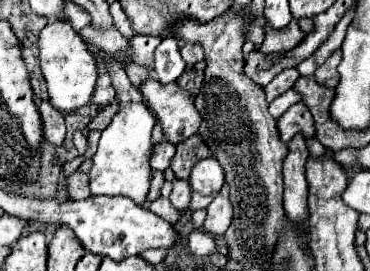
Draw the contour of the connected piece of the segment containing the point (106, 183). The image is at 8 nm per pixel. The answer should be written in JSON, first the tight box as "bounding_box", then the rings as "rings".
{"bounding_box":[88,58,154,204],"rings":[[[104,58],[106,60],[106,72],[110,72],[112,86],[120,100],[120,110],[112,118],[110,126],[102,130],[98,150],[92,156],[92,168],[88,172],[90,176],[90,192],[92,194],[104,194],[104,196],[126,196],[134,200],[136,204],[146,202],[146,192],[150,188],[150,154],[152,154],[152,128],[154,128],[154,116],[148,110],[142,94],[136,86],[128,80],[122,64]]]}

